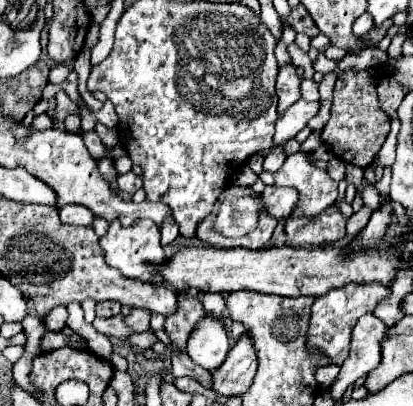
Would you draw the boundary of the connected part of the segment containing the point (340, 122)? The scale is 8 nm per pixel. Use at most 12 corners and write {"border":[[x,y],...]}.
{"border":[[346,72],[334,86],[322,142],[366,168],[390,132],[378,74]]}

